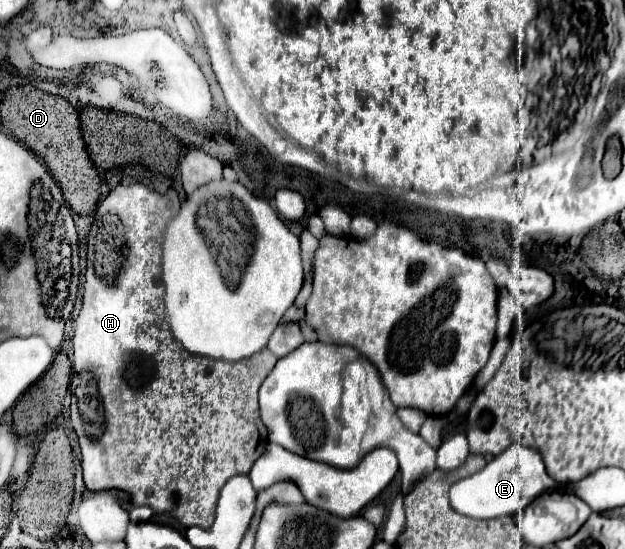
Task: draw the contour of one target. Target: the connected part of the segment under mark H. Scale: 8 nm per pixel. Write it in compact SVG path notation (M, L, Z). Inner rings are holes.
M117 185L105 199L99 201L95 217L93 217L93 225L91 225L91 233L87 237L89 245L97 245L97 253L101 253L101 261L97 261L97 273L85 273L85 295L83 295L83 307L79 311L79 317L75 321L75 335L73 335L73 371L79 375L83 371L91 371L97 379L97 387L99 387L99 395L103 401L103 407L109 411L105 411L105 433L101 435L99 441L89 441L89 439L79 439L81 443L81 455L83 455L83 479L89 491L107 491L107 489L121 489L127 491L131 497L133 505L147 505L151 507L157 515L167 513L171 517L175 517L179 523L183 523L183 527L203 527L209 529L209 525L213 525L213 513L215 513L215 505L217 505L217 497L221 487L233 477L233 475L247 475L251 465L255 463L255 459L265 451L265 443L267 441L267 431L259 419L259 405L257 401L253 401L253 397L245 397L245 393L241 393L241 369L249 369L249 359L241 359L241 361L223 361L223 359L205 359L205 357L193 357L191 353L187 353L183 349L183 345L173 337L167 321L165 321L165 285L161 279L161 243L163 243L163 235L165 235L165 227L167 223L173 219L173 189L169 189L165 195L159 195L151 189L147 189L145 185ZM185 363L195 363L205 367L205 375L201 375L199 379L191 379L185 381ZM129 369L135 369L135 377L131 377L131 381L135 381L135 391L131 391L125 385L125 375ZM145 375L149 375L149 383L143 385ZM133 395L137 397L139 405L145 405L151 411L151 417L139 413L135 419L131 419L131 409L127 409L127 401L133 399Z

